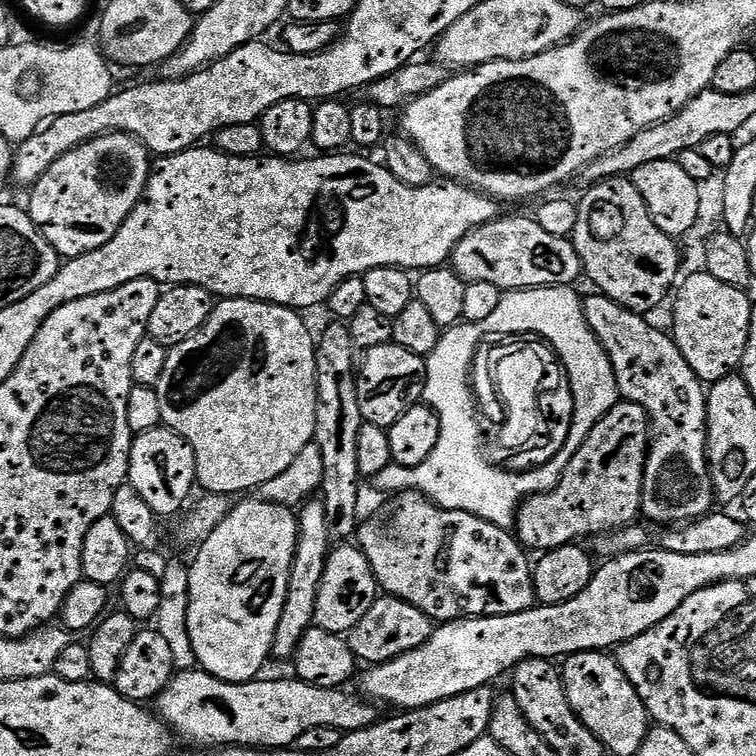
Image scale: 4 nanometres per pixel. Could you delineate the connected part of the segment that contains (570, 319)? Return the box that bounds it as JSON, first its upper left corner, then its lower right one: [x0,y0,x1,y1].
[374,286,618,529]

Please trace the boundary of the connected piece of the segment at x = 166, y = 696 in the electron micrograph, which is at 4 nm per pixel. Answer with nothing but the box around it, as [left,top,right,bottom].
[158,670,377,750]

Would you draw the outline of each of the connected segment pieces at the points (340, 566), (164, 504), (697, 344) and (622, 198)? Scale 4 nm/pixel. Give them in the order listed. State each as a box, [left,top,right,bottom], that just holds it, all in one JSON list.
[[315,542,378,634],[127,426,197,517],[670,270,754,386],[570,176,681,314]]

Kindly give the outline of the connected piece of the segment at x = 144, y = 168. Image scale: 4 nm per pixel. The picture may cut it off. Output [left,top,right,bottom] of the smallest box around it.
[28,132,152,258]

